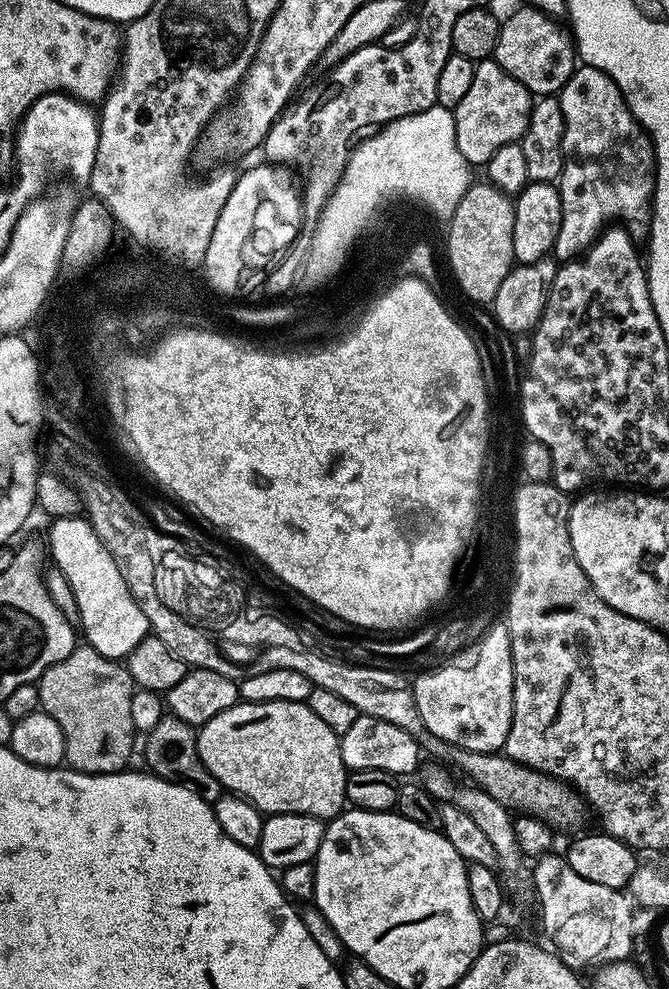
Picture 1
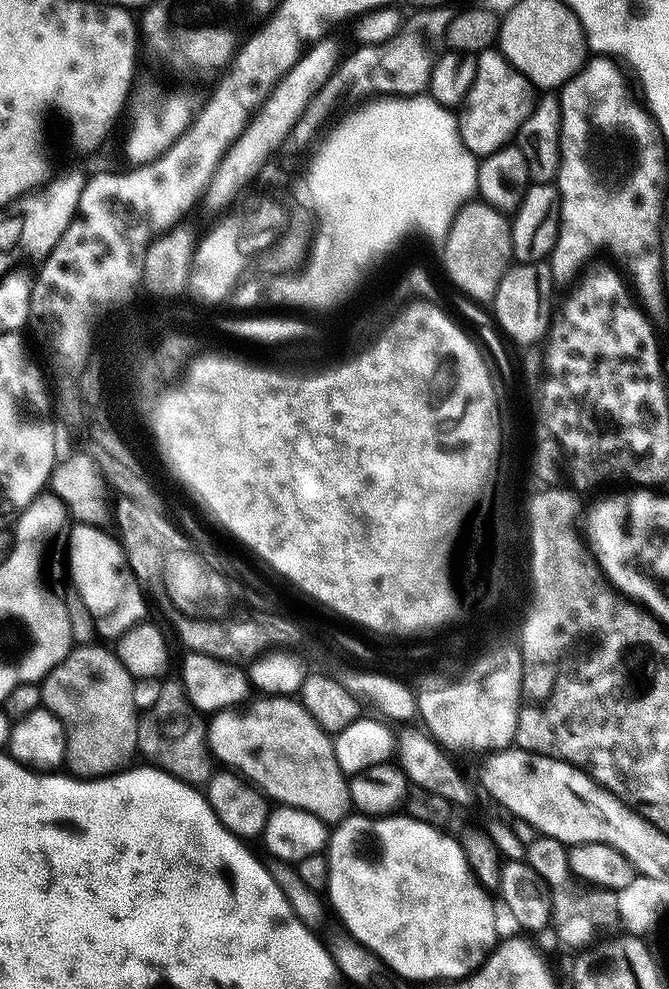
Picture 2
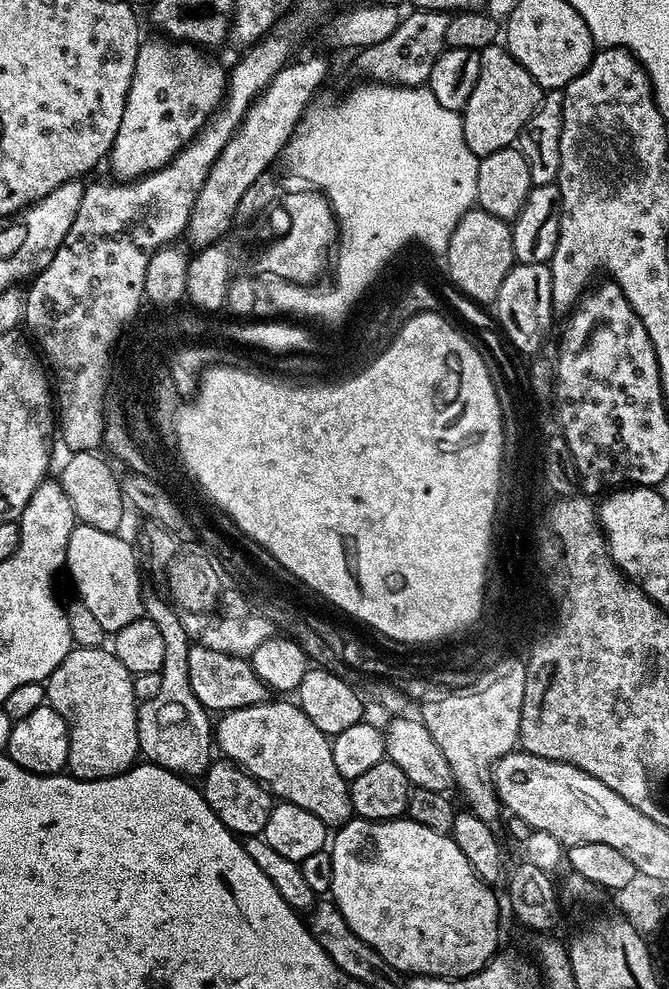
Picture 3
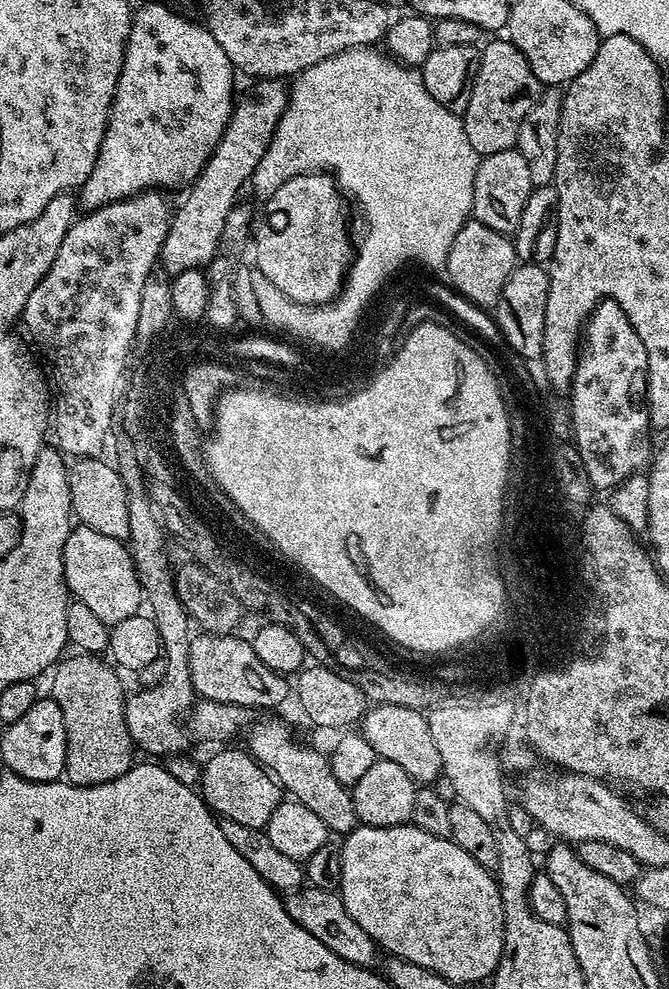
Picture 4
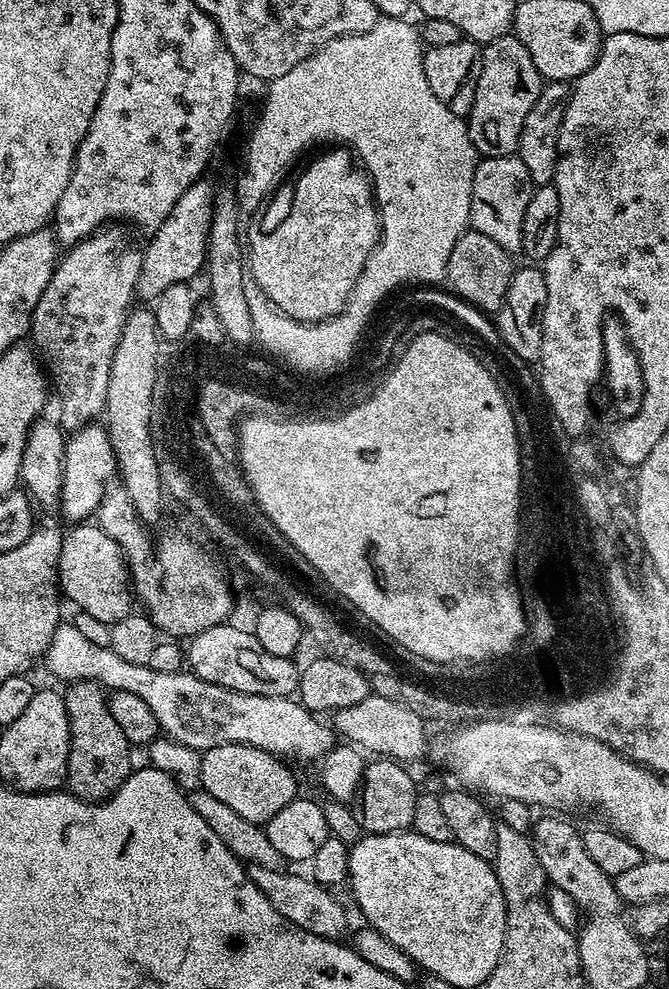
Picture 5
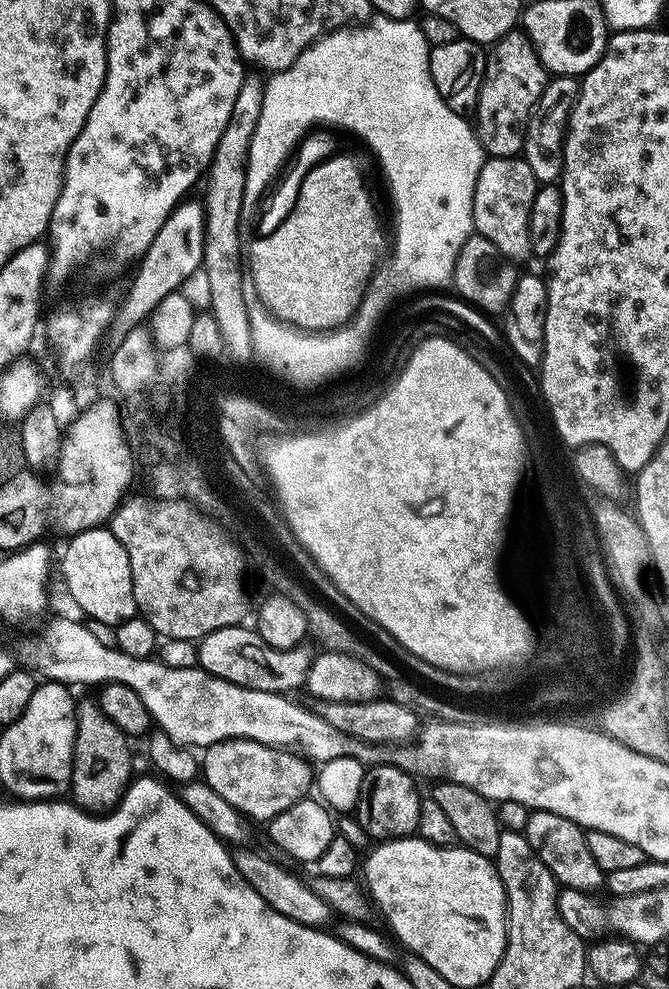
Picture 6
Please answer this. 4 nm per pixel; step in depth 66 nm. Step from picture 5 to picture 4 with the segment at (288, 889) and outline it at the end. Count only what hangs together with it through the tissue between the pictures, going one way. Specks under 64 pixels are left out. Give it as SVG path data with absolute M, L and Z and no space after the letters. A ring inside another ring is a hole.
M305 886L296 892L287 893L283 897L283 901L290 918L294 918L294 922L298 922L298 926L302 926L302 930L306 930L306 934L314 934L314 938L318 938L318 942L322 942L322 946L326 946L326 950L338 954L338 958L342 958L354 966L372 968L375 965L378 946L372 941L370 934L366 934L366 930L362 930L362 926L358 926L358 922L354 922L354 918L350 918L350 910L346 910L339 891L331 892Z

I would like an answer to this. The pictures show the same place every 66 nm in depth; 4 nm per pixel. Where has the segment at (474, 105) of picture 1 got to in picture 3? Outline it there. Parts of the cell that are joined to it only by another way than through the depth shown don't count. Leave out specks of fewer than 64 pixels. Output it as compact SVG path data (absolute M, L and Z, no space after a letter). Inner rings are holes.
M494 43L488 48L481 48L479 54L478 82L474 82L474 91L470 94L470 102L466 102L462 119L466 146L470 146L477 158L483 158L515 145L522 126L526 126L526 118L530 118L540 105L545 89L530 78L526 66L518 63L508 53L507 47Z

